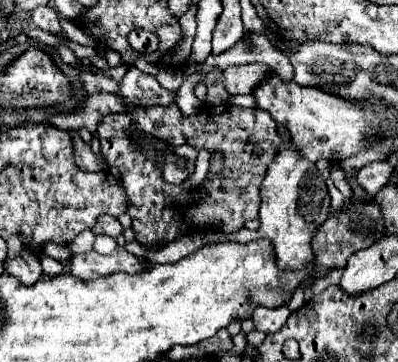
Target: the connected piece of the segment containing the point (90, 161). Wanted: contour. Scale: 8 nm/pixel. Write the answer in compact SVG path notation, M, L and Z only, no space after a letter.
M70 131L70 137L72 137L72 145L74 145L76 165L78 165L82 171L104 171L104 169L108 169L108 165L104 163L104 159L96 157L76 131Z

